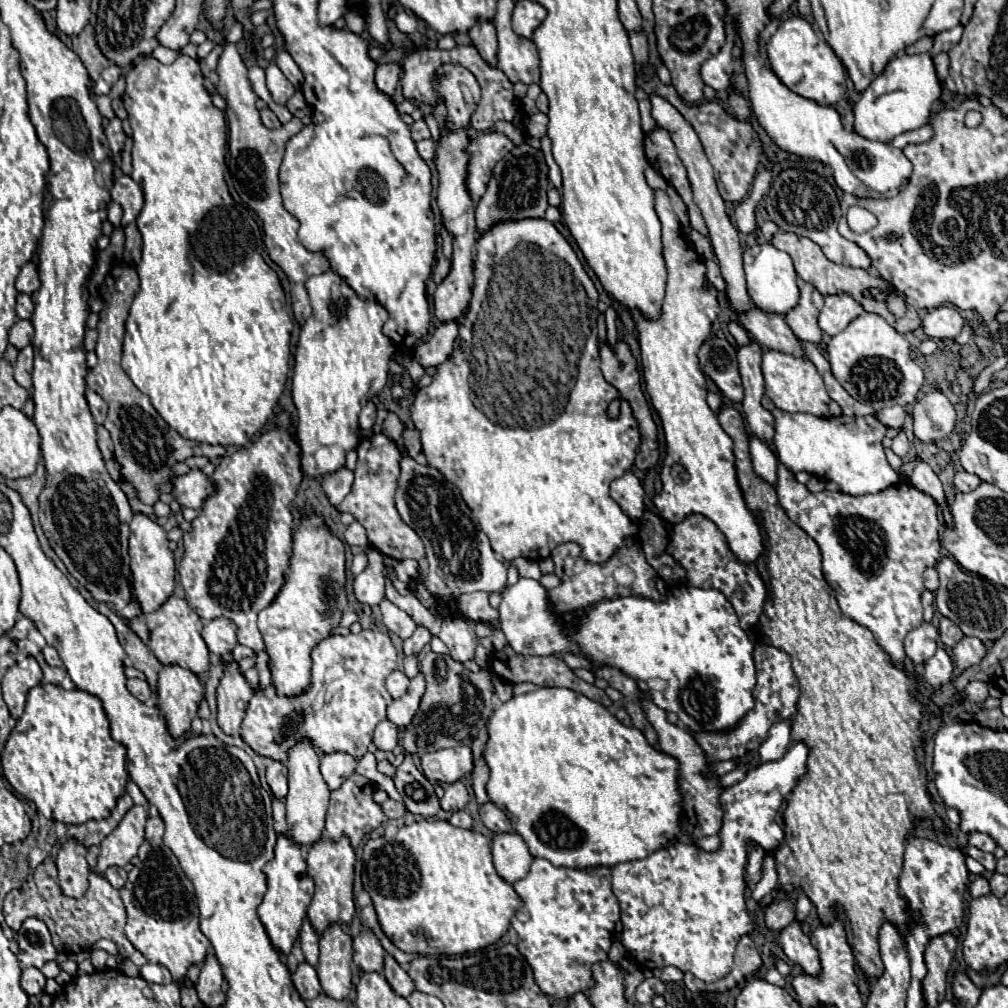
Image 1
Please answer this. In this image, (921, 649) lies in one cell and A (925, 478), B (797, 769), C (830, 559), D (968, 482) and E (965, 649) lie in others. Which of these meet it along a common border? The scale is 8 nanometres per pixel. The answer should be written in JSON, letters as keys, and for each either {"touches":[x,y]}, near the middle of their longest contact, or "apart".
{"A":"apart","B":"apart","C":{"touches":[904,640]},"D":"apart","E":"apart"}

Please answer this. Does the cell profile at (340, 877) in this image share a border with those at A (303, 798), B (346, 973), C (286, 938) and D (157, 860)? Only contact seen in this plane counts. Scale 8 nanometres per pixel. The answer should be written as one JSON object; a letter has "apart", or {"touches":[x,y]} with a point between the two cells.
{"A":{"touches":[315,841]},"B":{"touches":[332,923]},"C":{"touches":[311,880]},"D":"apart"}

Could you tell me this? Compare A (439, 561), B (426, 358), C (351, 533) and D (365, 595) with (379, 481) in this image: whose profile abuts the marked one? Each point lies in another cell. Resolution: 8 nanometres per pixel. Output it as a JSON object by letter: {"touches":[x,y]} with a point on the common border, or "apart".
{"A":{"touches":[400,514]},"B":"apart","C":{"touches":[364,531]},"D":{"touches":[377,549]}}

